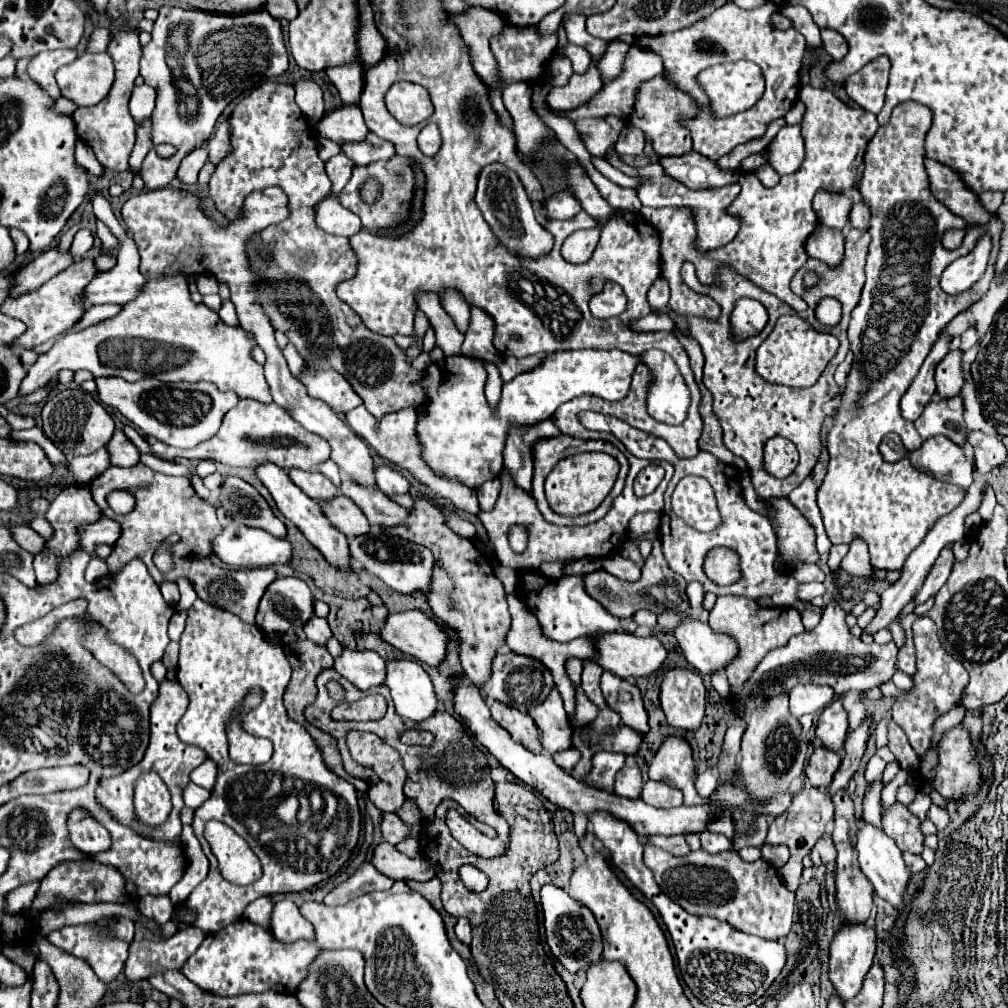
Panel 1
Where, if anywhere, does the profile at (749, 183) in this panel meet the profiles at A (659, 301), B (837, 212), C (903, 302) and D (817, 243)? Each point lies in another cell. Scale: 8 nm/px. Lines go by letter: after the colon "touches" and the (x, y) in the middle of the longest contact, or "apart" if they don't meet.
A: touches (669, 289)
B: touches (813, 199)
C: touches (863, 156)
D: touches (810, 234)

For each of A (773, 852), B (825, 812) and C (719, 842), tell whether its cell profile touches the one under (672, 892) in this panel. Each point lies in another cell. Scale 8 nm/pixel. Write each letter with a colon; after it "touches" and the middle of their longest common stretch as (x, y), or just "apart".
A: touches (769, 864)
B: touches (783, 882)
C: touches (716, 853)

